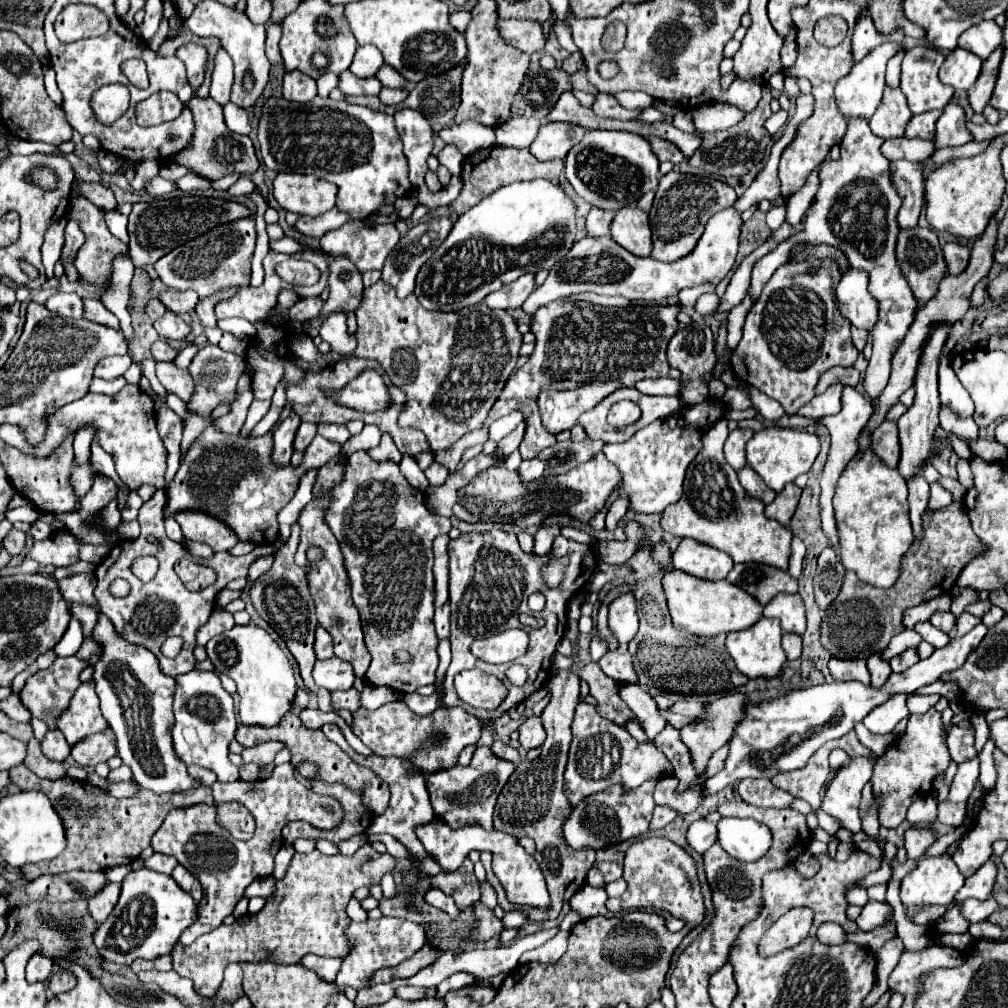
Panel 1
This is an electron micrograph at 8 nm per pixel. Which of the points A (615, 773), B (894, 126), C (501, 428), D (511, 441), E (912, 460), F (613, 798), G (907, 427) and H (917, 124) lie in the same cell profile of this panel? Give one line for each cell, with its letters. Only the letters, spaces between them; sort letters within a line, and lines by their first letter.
A
B
C
D
E G
F
H

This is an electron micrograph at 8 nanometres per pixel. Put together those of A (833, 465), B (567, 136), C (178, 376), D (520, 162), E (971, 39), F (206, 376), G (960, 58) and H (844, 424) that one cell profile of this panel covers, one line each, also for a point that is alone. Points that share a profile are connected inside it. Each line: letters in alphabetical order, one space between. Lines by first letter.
A H
B
C
D
E
F
G

